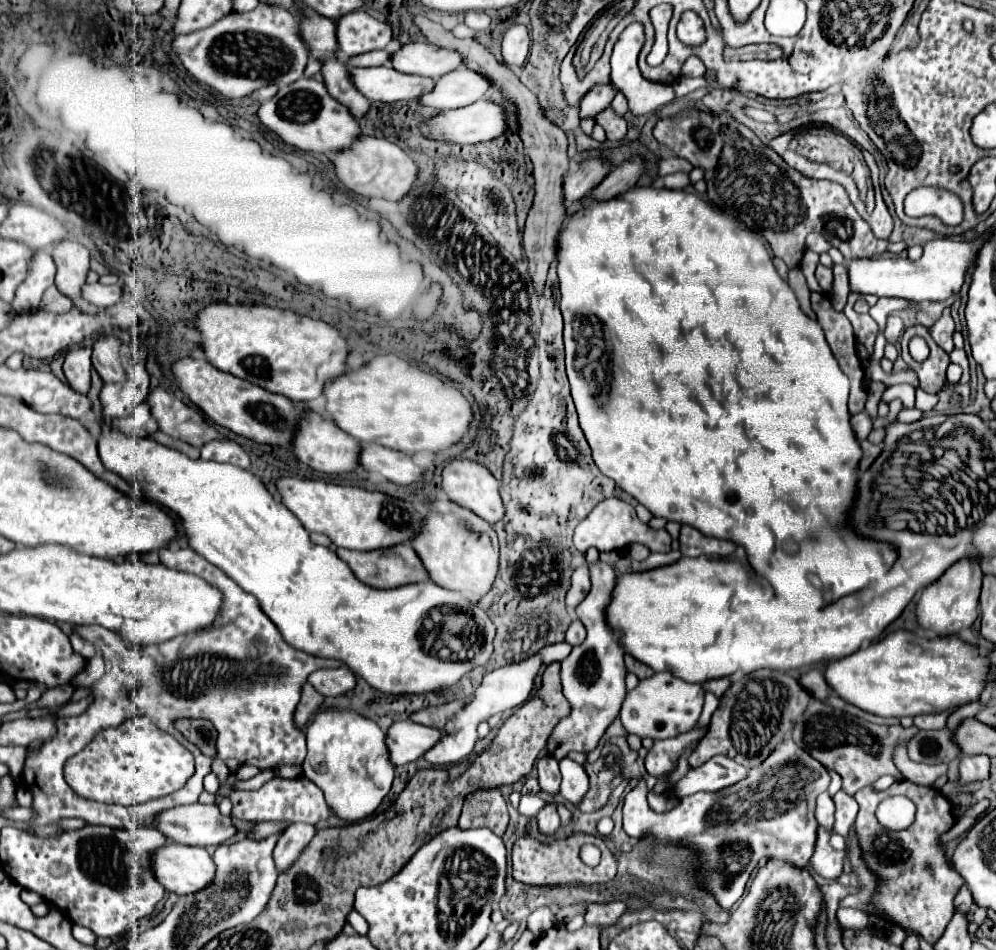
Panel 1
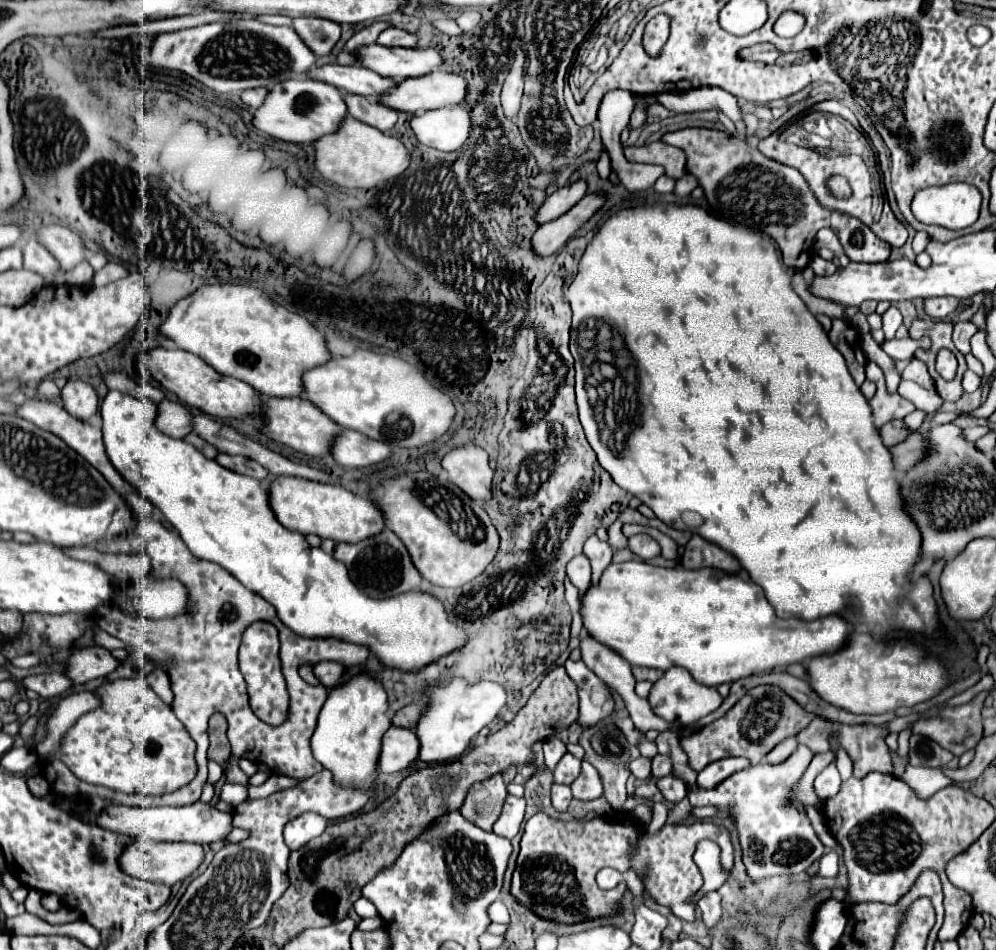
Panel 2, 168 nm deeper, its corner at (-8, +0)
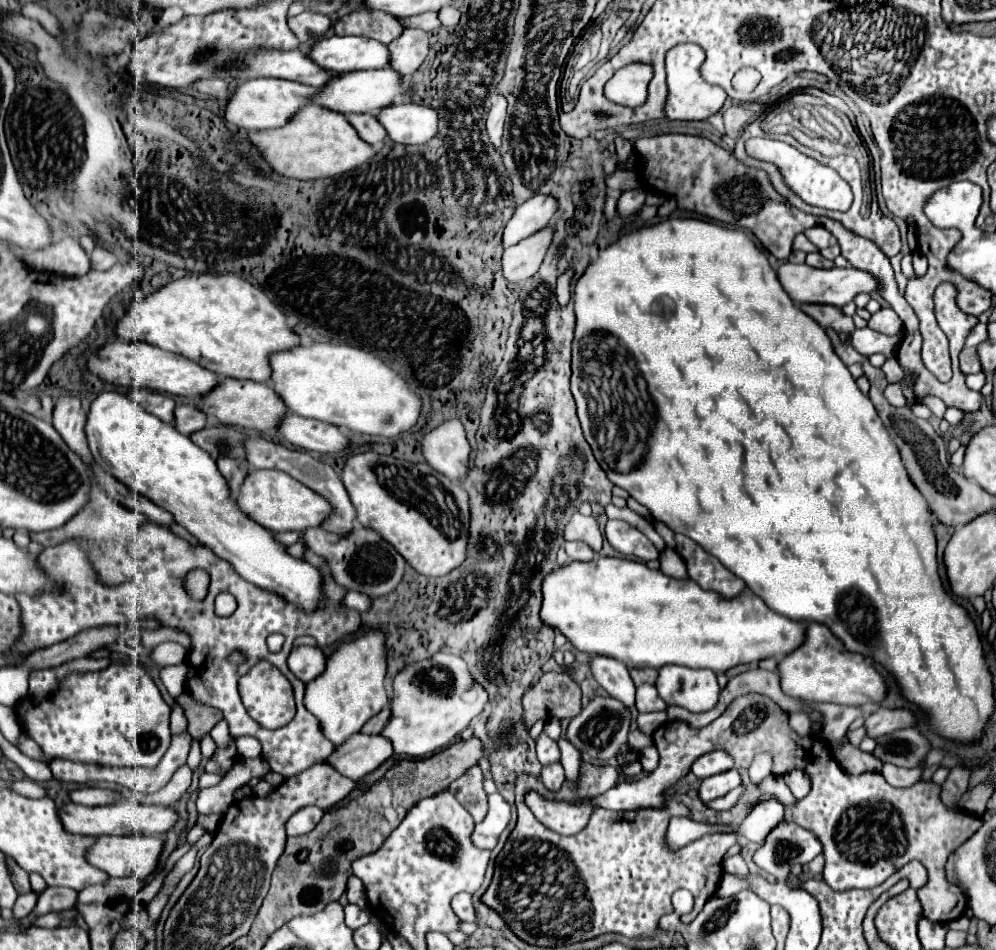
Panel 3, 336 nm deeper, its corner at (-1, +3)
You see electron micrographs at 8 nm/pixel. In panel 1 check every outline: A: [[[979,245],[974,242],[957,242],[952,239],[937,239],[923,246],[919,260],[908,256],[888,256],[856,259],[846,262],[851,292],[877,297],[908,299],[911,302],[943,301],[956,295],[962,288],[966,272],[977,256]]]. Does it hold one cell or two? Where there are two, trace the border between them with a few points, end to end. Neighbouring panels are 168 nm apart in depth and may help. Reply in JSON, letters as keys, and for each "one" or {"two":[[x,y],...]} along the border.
{"A":"one"}

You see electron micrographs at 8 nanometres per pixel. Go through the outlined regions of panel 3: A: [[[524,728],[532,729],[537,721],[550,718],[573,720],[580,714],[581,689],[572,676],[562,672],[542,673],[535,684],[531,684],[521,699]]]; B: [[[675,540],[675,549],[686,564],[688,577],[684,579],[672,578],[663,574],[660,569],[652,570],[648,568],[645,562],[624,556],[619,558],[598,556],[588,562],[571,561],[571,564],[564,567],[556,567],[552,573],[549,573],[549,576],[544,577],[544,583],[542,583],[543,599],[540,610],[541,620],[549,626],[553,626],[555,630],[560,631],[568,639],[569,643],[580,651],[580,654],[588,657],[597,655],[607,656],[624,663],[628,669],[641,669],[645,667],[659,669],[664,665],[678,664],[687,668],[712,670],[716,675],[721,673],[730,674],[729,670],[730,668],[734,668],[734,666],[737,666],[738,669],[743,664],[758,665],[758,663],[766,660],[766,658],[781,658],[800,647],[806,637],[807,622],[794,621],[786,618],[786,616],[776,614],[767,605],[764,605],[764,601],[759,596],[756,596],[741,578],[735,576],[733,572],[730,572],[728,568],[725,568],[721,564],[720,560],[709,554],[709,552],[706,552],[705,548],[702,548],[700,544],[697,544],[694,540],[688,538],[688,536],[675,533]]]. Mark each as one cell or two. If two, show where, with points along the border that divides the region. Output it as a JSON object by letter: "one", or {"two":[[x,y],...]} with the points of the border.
{"A":"one","B":{"two":[[688,577],[691,577],[704,589],[715,590],[729,597],[738,594],[745,585]]}}

